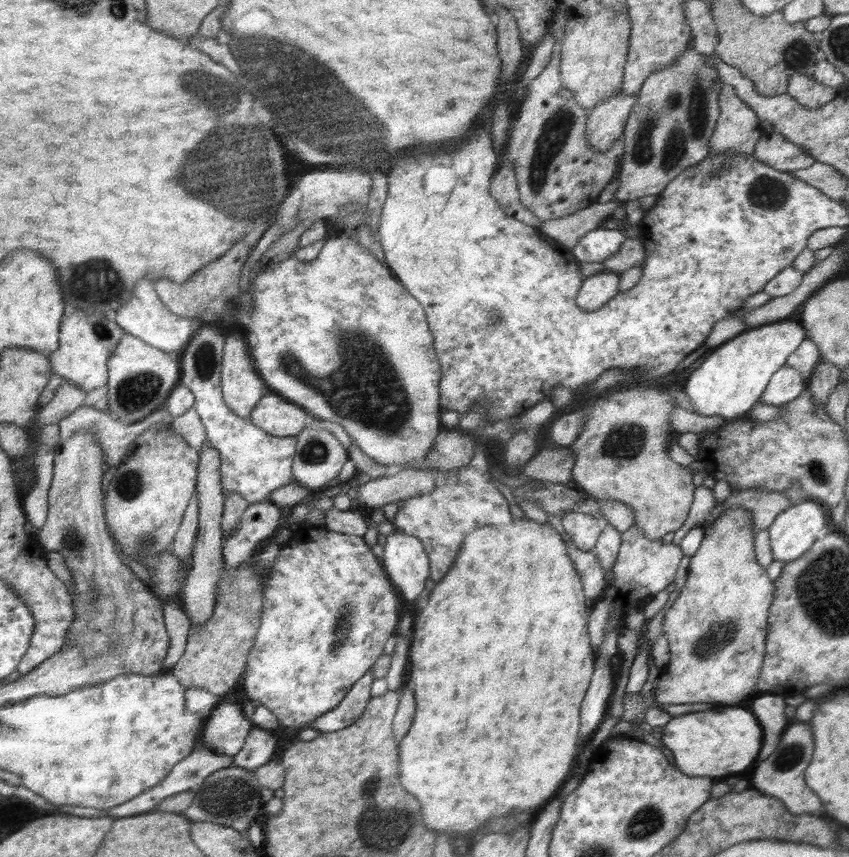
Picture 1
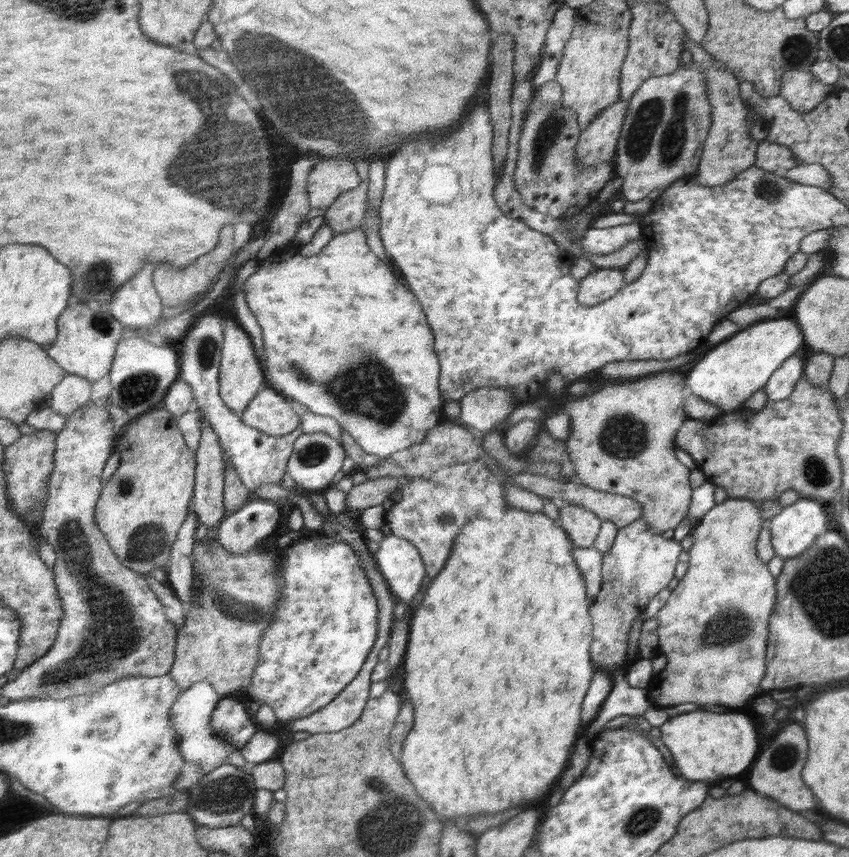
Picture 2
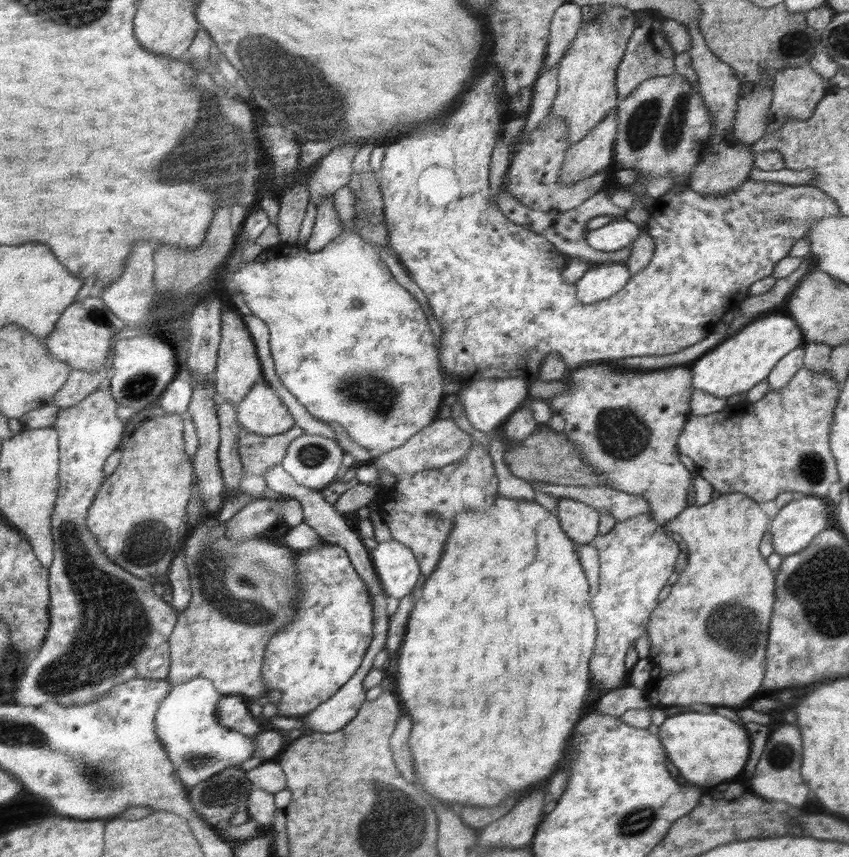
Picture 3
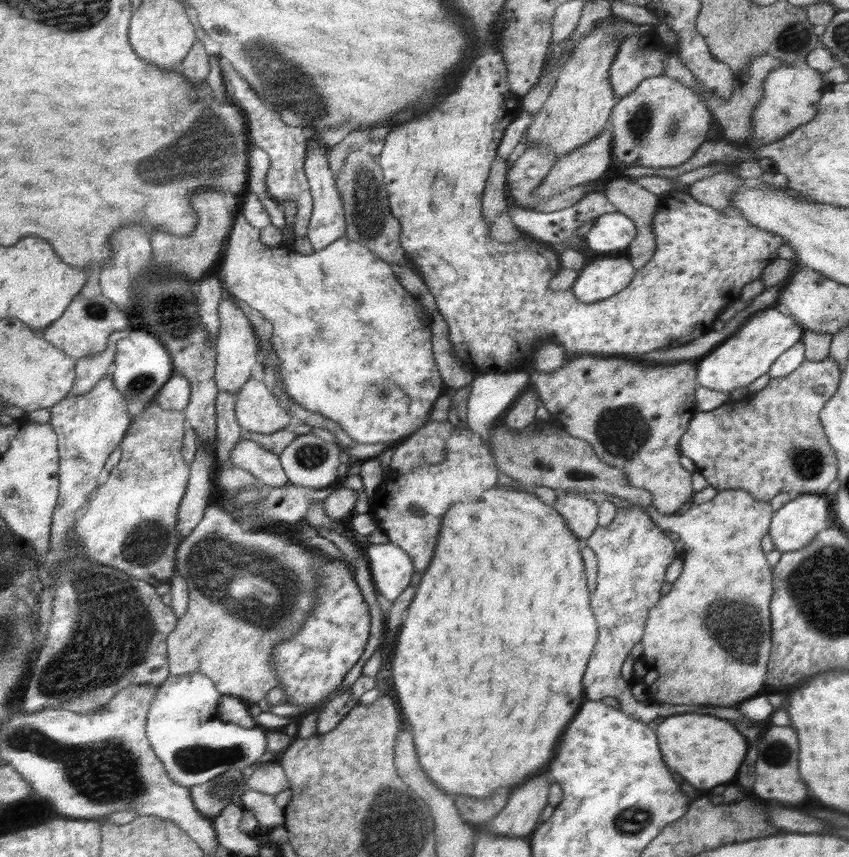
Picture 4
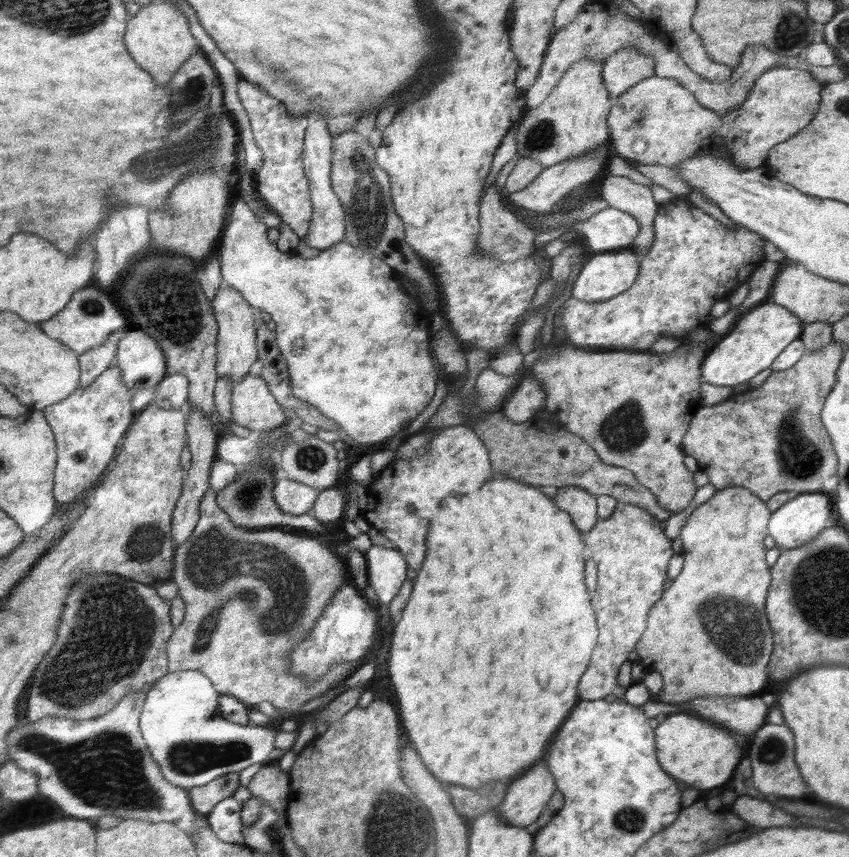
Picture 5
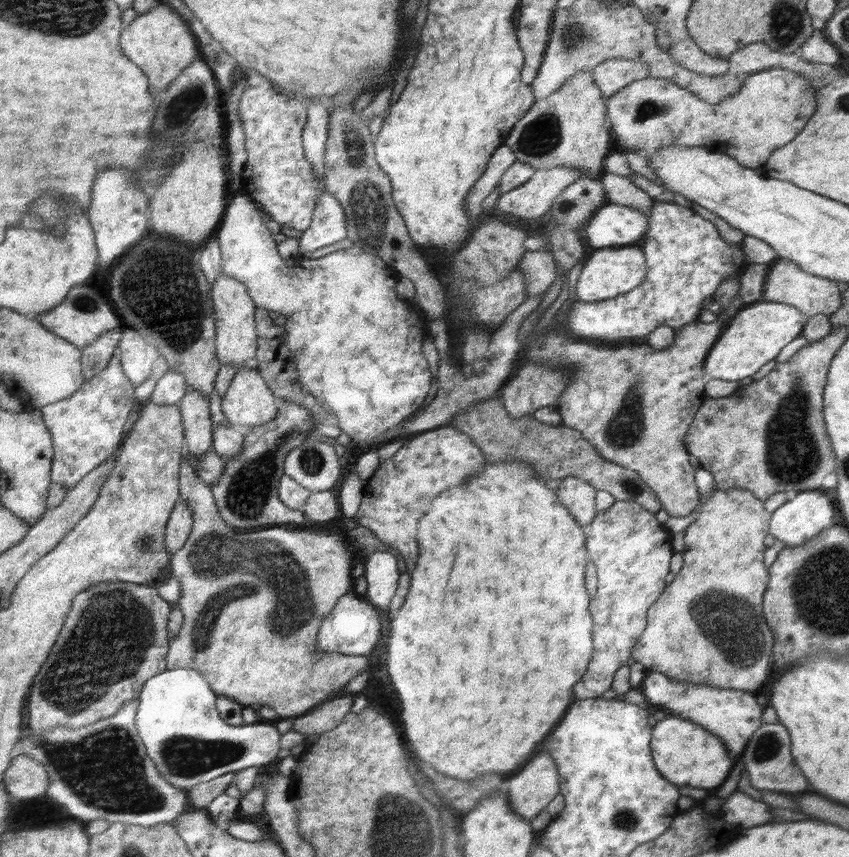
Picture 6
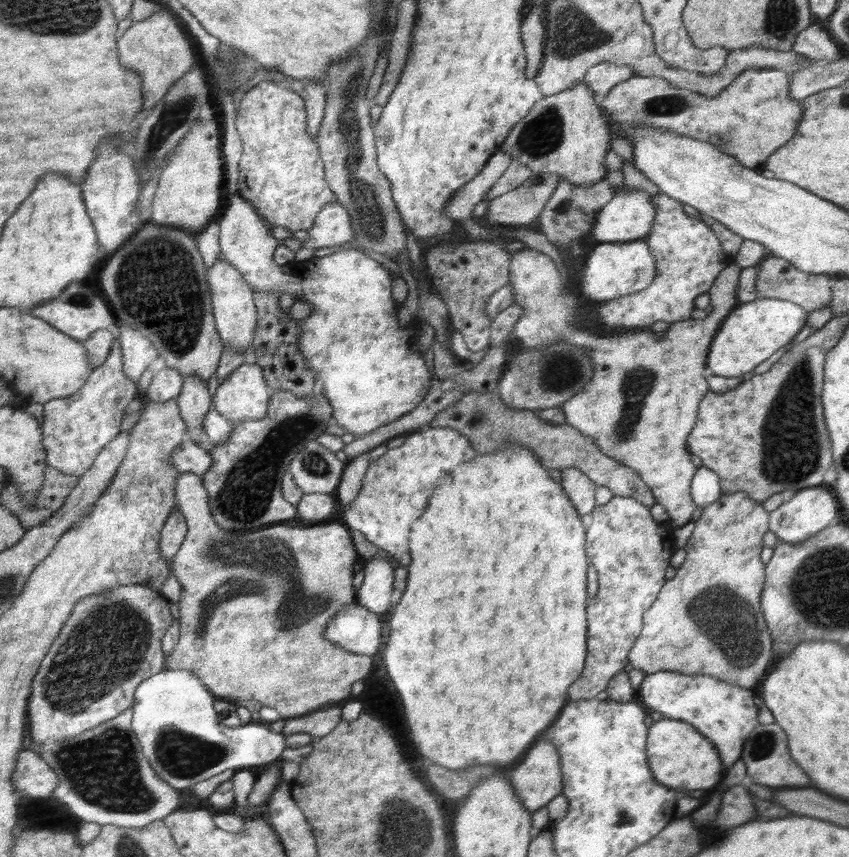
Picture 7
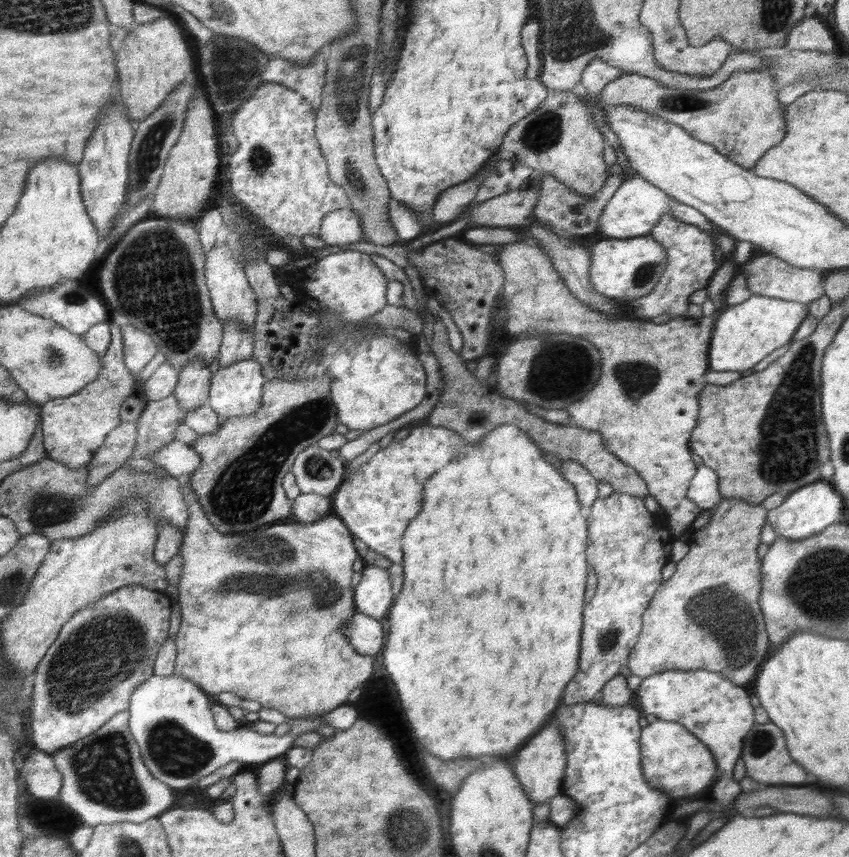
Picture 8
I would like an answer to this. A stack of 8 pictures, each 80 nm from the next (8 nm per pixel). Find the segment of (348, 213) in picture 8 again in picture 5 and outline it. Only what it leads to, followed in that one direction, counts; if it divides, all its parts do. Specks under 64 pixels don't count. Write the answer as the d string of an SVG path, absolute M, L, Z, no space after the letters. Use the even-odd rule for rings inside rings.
M314 114L309 121L303 147L303 169L310 181L314 214L311 216L309 231L302 239L310 248L321 251L342 241L345 235L345 212L331 185L332 140L327 120Z

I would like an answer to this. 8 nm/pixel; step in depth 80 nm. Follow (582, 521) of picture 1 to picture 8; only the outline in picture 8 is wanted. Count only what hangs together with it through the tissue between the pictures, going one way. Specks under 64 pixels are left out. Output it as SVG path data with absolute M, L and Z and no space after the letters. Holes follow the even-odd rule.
M569 460L560 462L562 478L572 484L580 506L587 512L596 502L598 480L592 478L592 473L579 462Z

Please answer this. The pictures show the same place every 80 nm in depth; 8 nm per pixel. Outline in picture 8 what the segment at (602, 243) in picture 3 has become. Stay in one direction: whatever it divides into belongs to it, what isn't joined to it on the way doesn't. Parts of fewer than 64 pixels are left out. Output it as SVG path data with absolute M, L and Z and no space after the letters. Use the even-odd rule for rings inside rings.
M638 173L627 176L606 203L599 218L598 231L606 236L606 239L641 237L648 235L652 228L660 222L660 219L667 214L671 214L676 220L697 226L708 234L709 238L713 238L713 241L718 243L717 234L711 229L709 220L699 210L673 199L667 192L661 191Z

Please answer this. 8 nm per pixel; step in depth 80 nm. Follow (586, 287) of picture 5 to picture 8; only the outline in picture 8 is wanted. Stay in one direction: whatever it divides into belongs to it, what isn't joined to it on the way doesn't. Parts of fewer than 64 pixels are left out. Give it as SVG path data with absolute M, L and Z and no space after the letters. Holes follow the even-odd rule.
M649 234L631 239L603 239L592 246L590 280L596 292L615 300L646 296L659 283L667 265L664 247Z

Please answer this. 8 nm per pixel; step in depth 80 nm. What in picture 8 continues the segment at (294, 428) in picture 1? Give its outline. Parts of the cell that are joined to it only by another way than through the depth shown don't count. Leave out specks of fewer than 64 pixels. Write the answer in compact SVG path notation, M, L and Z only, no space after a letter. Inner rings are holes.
M253 358L220 367L211 377L211 385L209 386L206 402L222 418L252 414L261 407L263 388L266 386L267 381L262 365Z

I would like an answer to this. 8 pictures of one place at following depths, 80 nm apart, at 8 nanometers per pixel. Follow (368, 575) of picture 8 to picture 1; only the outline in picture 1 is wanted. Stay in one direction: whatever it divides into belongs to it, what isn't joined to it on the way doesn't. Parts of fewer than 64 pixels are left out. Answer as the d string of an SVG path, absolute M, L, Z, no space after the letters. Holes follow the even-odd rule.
M395 531L387 536L381 563L405 602L416 600L429 577L429 560L416 536Z

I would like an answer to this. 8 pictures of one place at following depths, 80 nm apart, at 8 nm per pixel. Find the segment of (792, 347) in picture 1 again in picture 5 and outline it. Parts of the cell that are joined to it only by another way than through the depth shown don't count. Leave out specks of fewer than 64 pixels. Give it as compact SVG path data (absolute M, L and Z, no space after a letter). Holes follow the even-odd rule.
M763 302L746 314L736 317L727 333L718 337L708 349L701 364L701 382L718 386L736 386L749 382L756 374L771 366L774 359L794 340L801 338L804 322L793 312L776 303Z

